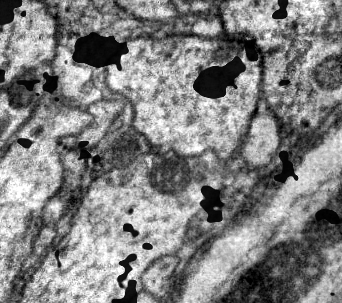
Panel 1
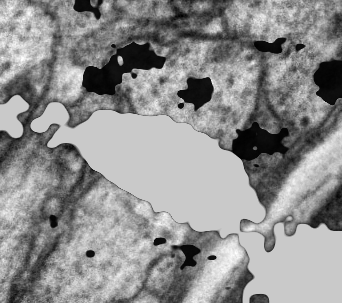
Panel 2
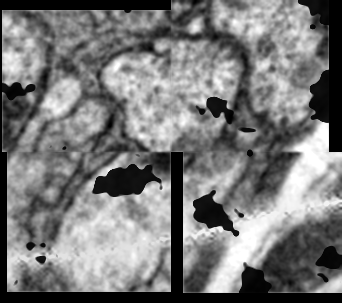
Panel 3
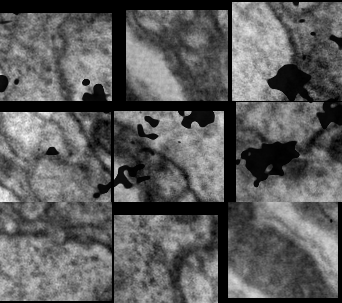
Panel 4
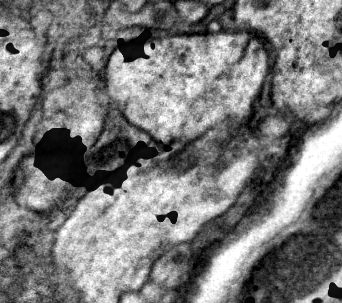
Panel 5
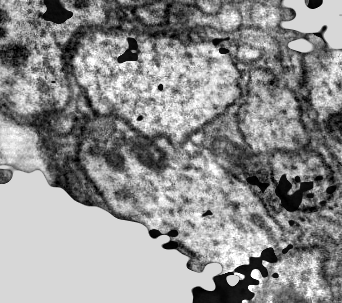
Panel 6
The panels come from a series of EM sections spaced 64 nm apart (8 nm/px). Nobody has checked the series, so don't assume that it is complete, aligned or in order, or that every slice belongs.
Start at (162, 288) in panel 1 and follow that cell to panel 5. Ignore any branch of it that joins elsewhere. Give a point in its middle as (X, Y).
(171, 271)

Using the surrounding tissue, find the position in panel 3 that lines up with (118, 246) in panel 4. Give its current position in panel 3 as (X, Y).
(306, 33)

